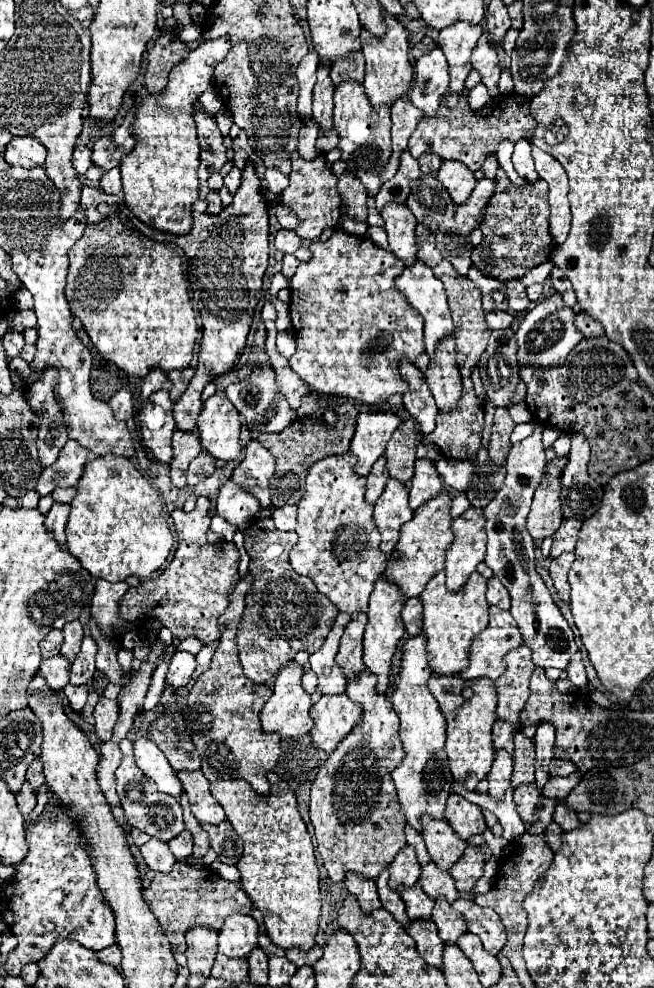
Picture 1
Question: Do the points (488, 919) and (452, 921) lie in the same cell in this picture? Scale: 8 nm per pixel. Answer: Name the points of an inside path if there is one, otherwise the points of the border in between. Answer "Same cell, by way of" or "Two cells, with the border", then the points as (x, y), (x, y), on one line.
Two cells, with the border (452, 905), (452, 908), (454, 908), (454, 910), (457, 910), (458, 912), (461, 912), (464, 915), (464, 918), (467, 922), (468, 932)

